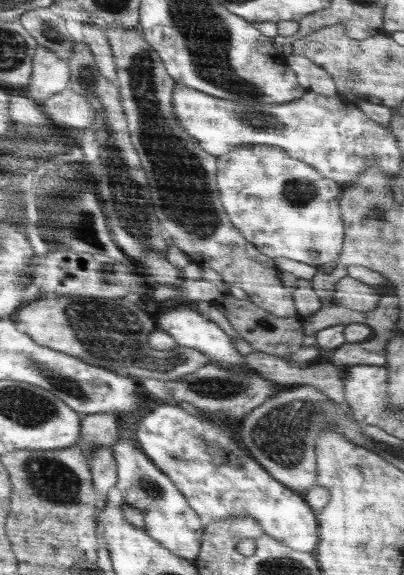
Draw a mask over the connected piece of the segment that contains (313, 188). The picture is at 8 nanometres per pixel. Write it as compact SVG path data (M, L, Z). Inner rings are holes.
M240 145L229 154L217 157L217 184L225 212L229 212L229 220L251 244L259 248L259 252L271 258L291 258L316 268L330 267L337 262L345 238L339 202L343 186L319 175L318 170L310 164L289 157L277 146ZM311 250L317 253L315 258L309 254Z

